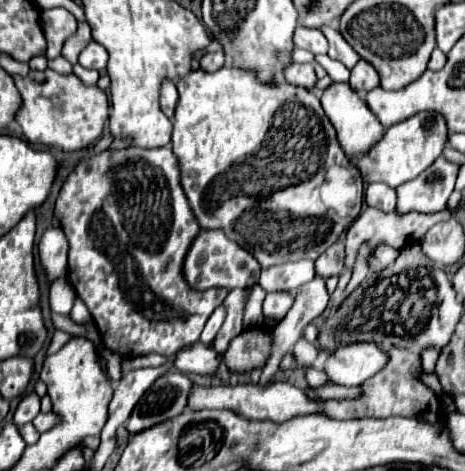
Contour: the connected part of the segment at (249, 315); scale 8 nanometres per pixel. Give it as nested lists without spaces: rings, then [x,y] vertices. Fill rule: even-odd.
[[[254,286],[252,296],[250,296],[250,302],[248,302],[246,312],[244,312],[244,328],[258,326],[258,324],[264,322],[264,318],[262,318],[262,302],[264,302],[264,296],[266,296],[266,292],[260,286]]]

